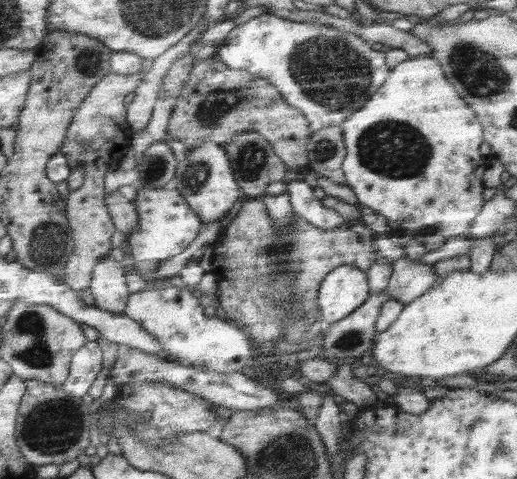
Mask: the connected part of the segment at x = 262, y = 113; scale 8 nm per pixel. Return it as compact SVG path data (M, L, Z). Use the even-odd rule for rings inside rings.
M208 58L193 66L189 82L185 84L185 87L182 99L176 103L169 118L167 133L170 138L178 139L190 148L190 146L197 147L207 142L222 145L236 138L241 132L257 132L271 144L276 156L284 161L287 168L308 169L308 144L314 133L311 131L309 120L301 109L282 99L276 86L270 84L269 81L247 70L233 69L220 60Z

